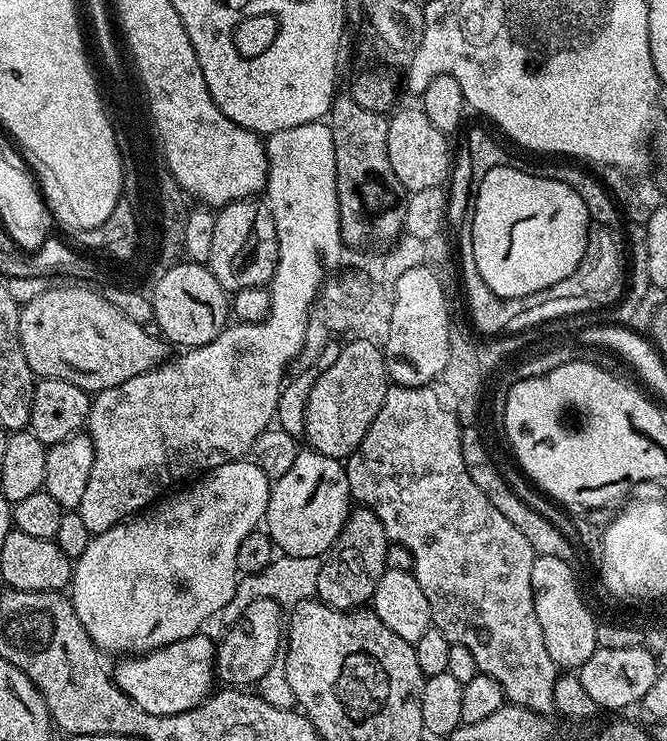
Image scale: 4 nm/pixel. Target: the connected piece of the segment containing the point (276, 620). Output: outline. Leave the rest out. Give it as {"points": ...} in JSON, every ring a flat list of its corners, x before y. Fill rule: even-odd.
{"points":[[264,597,254,601,231,625,232,629,224,636,224,641,219,641,216,650,216,671,215,675,224,679,223,683,228,686,256,686,260,679,271,670,277,667,278,657,282,652,282,620,280,624,280,611,282,605,277,600]]}

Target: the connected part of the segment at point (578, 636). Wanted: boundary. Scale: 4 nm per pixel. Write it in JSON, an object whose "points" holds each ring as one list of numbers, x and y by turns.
{"points":[[537,556,530,570,534,614,538,614,538,626,542,626,542,638,546,638,546,650,554,658,557,669,579,670,594,654,596,642,597,617,592,617,590,609,580,597,580,588,576,585,576,576,572,573,571,563,562,558]]}

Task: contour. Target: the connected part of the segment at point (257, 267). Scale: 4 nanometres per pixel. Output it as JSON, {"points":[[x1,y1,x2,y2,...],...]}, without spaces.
{"points":[[259,199,231,200,215,213,214,239,210,245,210,258,207,267,212,269,214,278,224,288,225,293,235,294,247,288,263,288,271,285,272,276,276,273,278,262,278,234,274,226,274,218,270,214,267,203]]}

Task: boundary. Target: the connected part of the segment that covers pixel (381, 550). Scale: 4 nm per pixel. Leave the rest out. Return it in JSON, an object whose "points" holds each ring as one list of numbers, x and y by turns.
{"points":[[363,506,355,507,349,511,347,519,344,520,343,528,339,532,338,538,333,542,328,552,323,555,320,563,319,576,317,580,317,597,332,608,341,610,352,610,359,607,362,602,371,601,372,594,381,580,382,574,387,571,389,541,385,534,385,528,381,520,374,514,371,508]]}

